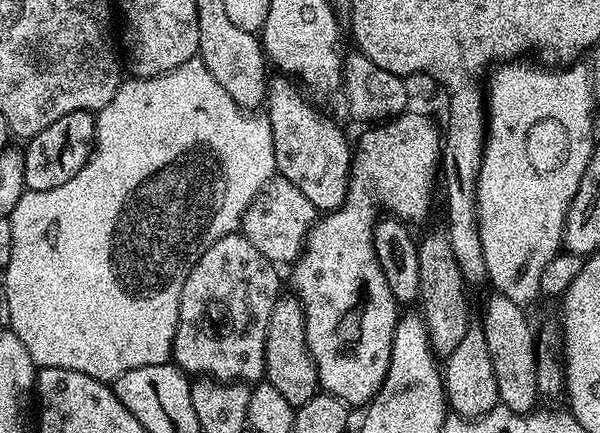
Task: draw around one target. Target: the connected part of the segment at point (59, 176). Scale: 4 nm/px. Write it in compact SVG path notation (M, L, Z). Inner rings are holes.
M74 110L74 114L65 114L58 122L50 122L46 130L34 134L23 145L24 154L24 187L29 192L54 190L62 182L70 182L82 166L92 157L96 146L96 116L90 112Z

